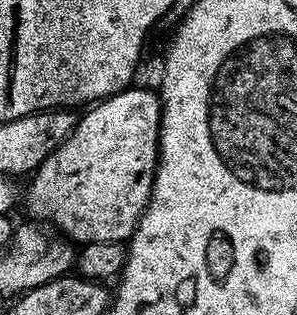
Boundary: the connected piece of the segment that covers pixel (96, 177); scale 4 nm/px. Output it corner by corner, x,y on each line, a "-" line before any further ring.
124,89
120,93
112,95
110,98
102,99
93,108
87,109
90,111
83,118
79,117
75,121
74,131
38,165
37,170
33,171
32,177
29,179
29,181
31,180
30,187
27,190
25,187
24,206
26,202
27,212
34,218
43,218
44,221
51,222
58,229
55,231
61,232
67,239
73,240
75,243
85,244
88,242
99,242
100,240
125,243
130,235
133,234
134,229
138,227
140,216
144,213
147,204
150,202
150,193
154,187
154,170
158,166
158,133
162,127
162,103
155,91
153,94
150,90
134,89

